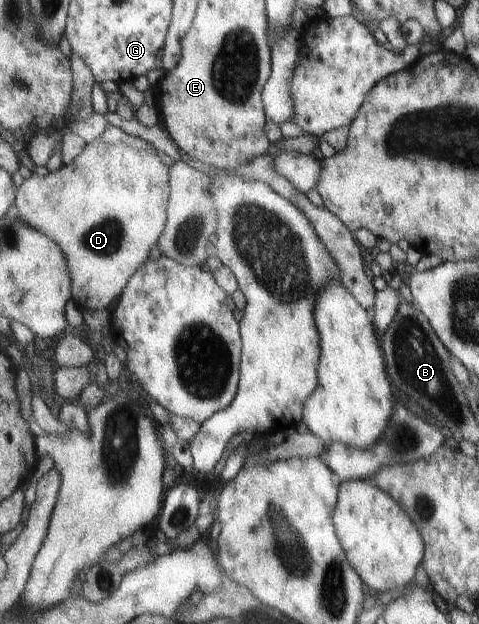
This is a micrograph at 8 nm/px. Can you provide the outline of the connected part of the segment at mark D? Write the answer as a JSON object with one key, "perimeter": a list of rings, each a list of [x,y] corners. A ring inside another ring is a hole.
{"perimeter":[[[101,138],[90,141],[74,163],[47,175],[33,174],[16,191],[20,217],[46,233],[61,246],[73,275],[73,299],[80,307],[104,310],[125,292],[134,273],[146,264],[150,251],[159,246],[165,233],[170,202],[170,166],[160,155],[136,149],[132,145],[114,145]]]}

